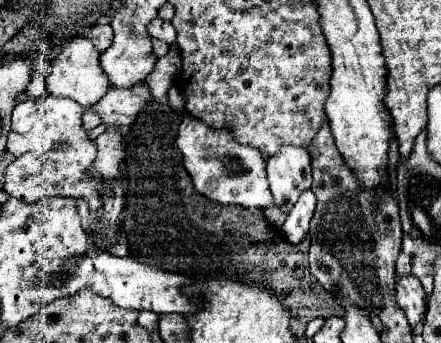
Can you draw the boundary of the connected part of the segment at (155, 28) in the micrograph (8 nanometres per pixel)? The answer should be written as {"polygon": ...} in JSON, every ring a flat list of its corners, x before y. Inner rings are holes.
{"polygon":[[159,16,149,22,147,30,149,30,151,38,159,38,159,40,163,40,167,44,175,42,175,28,173,28,173,24,167,22,167,20,161,20]]}

